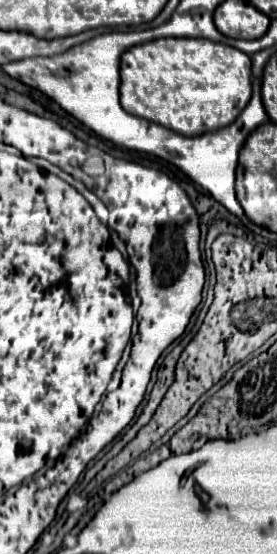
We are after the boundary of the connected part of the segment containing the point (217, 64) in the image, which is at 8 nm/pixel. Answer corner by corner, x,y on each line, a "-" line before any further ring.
158,38
138,44
122,54
120,76
120,104
126,112
184,136
232,124
252,94
250,56
206,38

